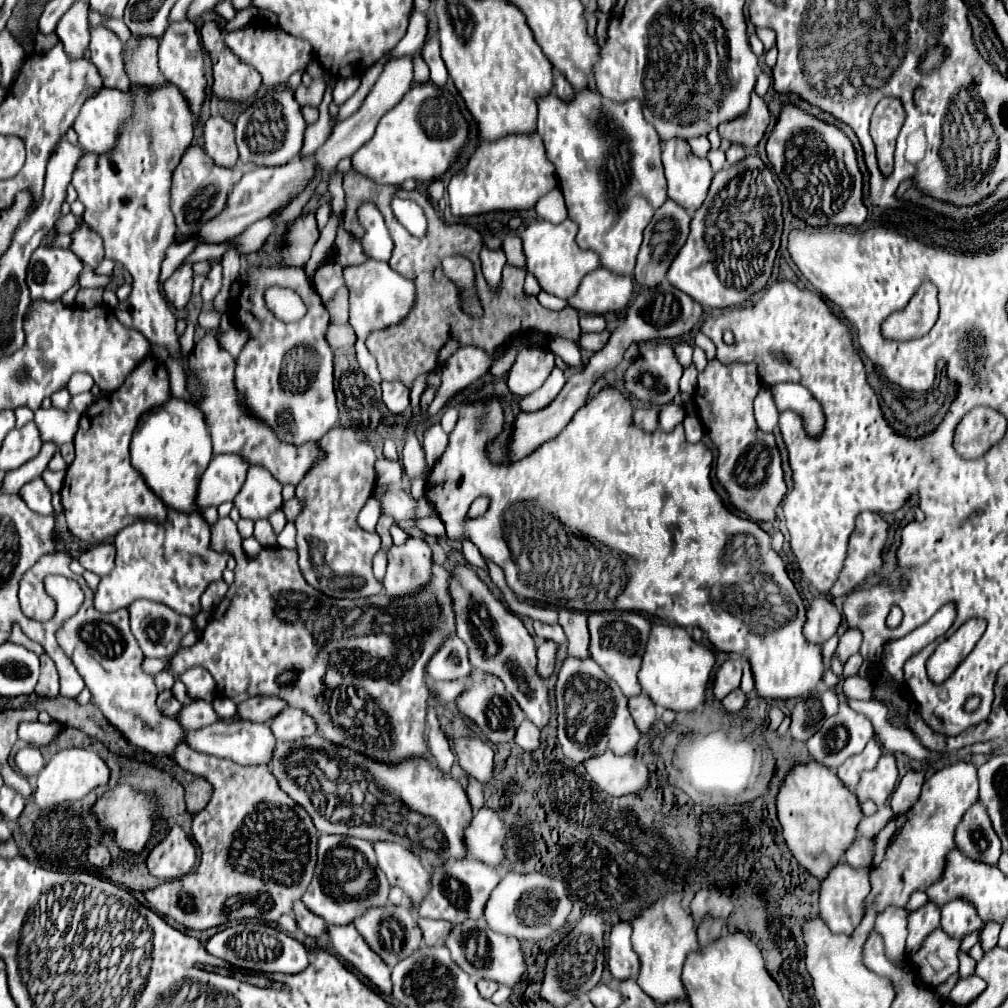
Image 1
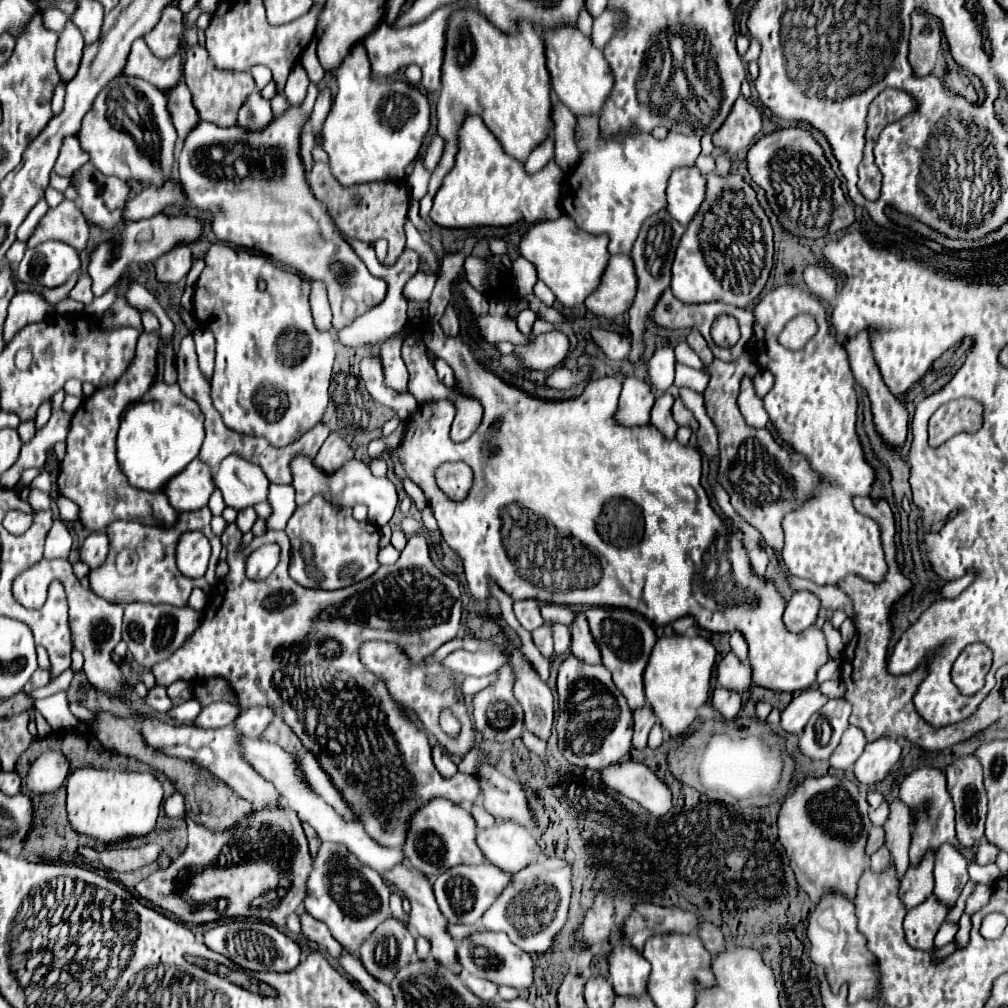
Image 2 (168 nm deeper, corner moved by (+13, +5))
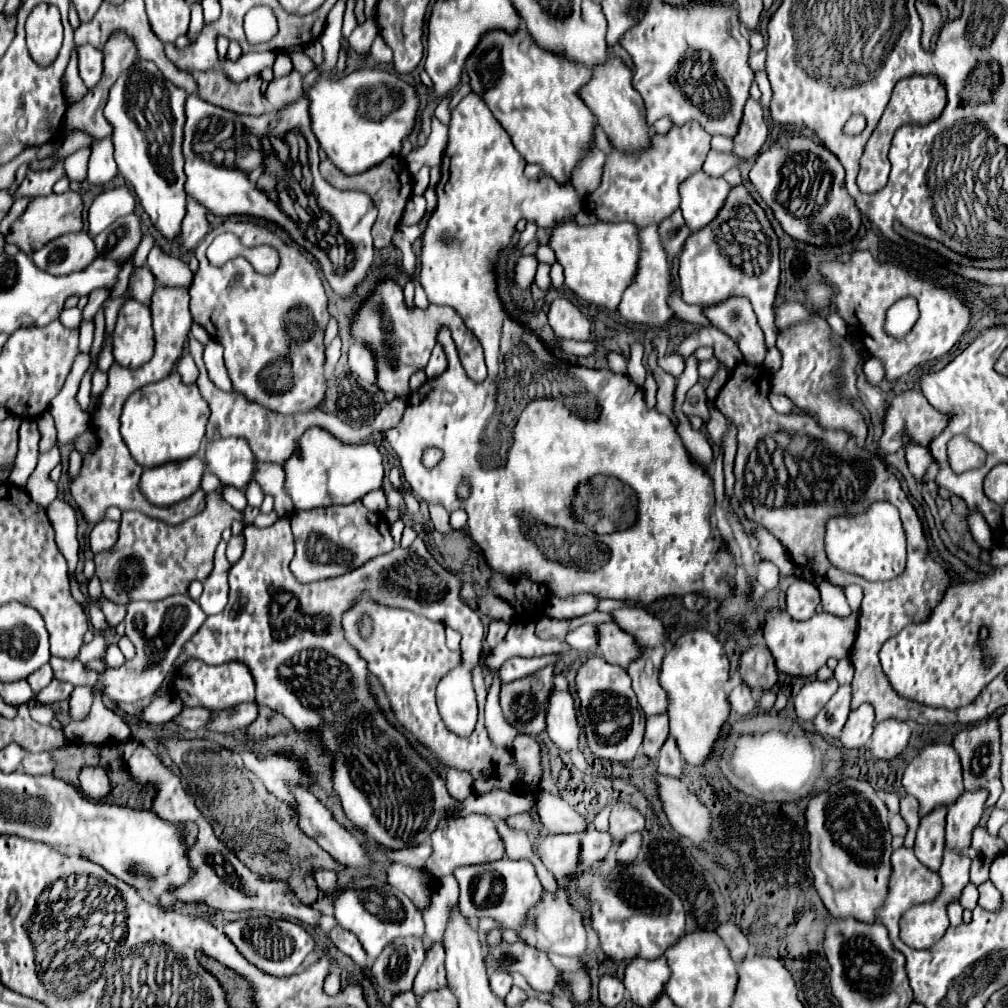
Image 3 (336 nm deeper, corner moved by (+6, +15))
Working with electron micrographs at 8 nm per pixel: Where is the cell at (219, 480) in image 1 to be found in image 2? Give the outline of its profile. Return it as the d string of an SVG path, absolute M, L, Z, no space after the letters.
M193 459L185 467L185 471L175 475L165 485L165 495L171 507L183 513L183 511L195 511L195 509L205 507L213 489L215 485L213 485L211 469L199 459Z

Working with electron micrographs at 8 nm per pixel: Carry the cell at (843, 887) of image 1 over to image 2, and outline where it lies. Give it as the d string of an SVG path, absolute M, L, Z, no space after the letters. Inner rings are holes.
M823 895L815 913L809 919L807 929L811 941L811 959L815 965L823 967L825 979L831 991L839 991L841 985L849 987L847 1001L849 1005L857 1003L859 999L869 999L875 1003L879 1001L879 973L873 959L873 953L867 949L867 939L857 929L855 907L843 895ZM871 987L871 989L869 989Z

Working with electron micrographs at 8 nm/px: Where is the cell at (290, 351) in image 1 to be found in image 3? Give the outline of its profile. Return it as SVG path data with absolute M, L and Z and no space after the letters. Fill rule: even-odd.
M224 221L220 227L212 229L204 241L194 249L196 259L200 261L200 269L190 285L190 313L194 323L202 325L212 339L220 341L224 347L224 361L230 373L230 381L236 393L244 395L250 403L258 403L268 411L280 415L306 413L316 409L326 399L328 381L324 377L324 329L328 323L328 299L324 293L322 279L318 275L318 267L294 245L288 245L278 235L268 231L264 225L256 225L250 221ZM232 231L238 235L244 247L270 245L280 253L280 267L276 273L264 277L256 273L256 269L248 263L246 257L234 257L226 261L222 267L210 265L206 257L208 245L220 233Z

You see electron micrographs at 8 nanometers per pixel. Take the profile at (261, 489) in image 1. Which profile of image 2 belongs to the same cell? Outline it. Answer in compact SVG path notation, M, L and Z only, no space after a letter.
M241 455L225 457L213 473L213 483L221 489L225 505L237 511L267 499L269 479L261 467L243 459Z

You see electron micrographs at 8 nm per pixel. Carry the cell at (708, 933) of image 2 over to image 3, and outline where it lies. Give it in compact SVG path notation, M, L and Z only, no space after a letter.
M730 921L720 923L720 925L716 927L716 933L718 933L718 937L724 941L724 945L728 947L732 959L734 959L736 963L740 963L740 961L746 957L748 947L750 947L750 945L748 945L748 939L744 937L744 933L742 933L734 923L730 923Z

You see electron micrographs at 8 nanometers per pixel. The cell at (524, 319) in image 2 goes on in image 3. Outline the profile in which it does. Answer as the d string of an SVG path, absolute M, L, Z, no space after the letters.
M522 255L516 265L514 265L514 283L518 283L518 287L522 291L528 291L534 283L534 273L536 273L536 257L534 255Z

